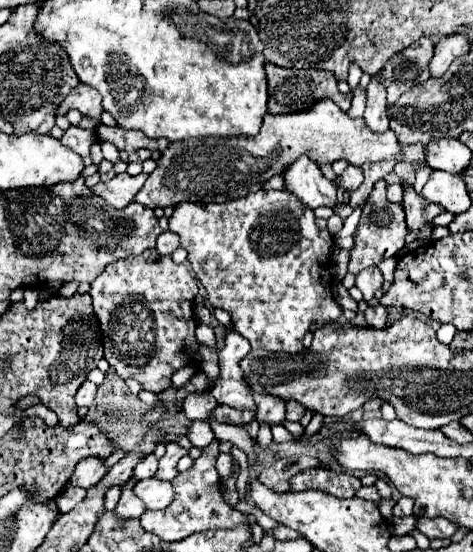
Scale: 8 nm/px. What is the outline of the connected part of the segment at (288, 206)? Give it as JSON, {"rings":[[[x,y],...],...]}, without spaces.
{"rings":[[[260,190],[224,204],[182,202],[170,216],[170,230],[180,236],[180,246],[188,252],[188,262],[206,288],[210,306],[230,312],[232,326],[250,340],[254,350],[298,352],[302,350],[302,340],[310,330],[310,322],[334,322],[342,314],[330,286],[332,272],[328,256],[332,250],[332,236],[328,230],[320,230],[314,220],[314,212],[302,206],[288,190]]]}

